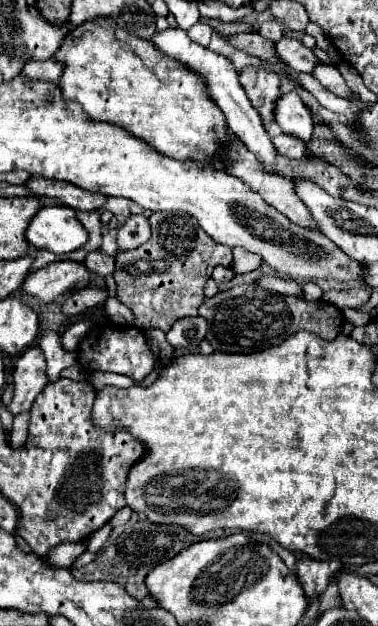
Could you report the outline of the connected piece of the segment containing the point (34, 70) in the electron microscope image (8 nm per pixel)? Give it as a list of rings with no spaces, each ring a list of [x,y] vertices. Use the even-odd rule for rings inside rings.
[[[53,56],[47,60],[29,60],[23,68],[25,76],[41,80],[59,80],[61,72],[63,72],[63,62],[55,60]]]

